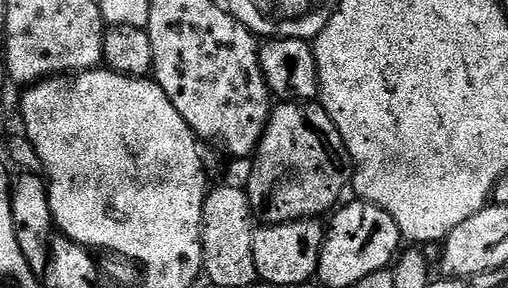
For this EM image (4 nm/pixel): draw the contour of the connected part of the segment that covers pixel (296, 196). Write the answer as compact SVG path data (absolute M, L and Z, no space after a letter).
M285 101L277 104L268 116L268 125L250 164L252 170L248 173L248 185L246 184L248 205L252 208L253 218L261 226L320 219L331 214L341 204L340 196L343 195L344 188L349 188L354 176L346 143L342 143L338 127L334 127L330 115L326 115L319 103Z

